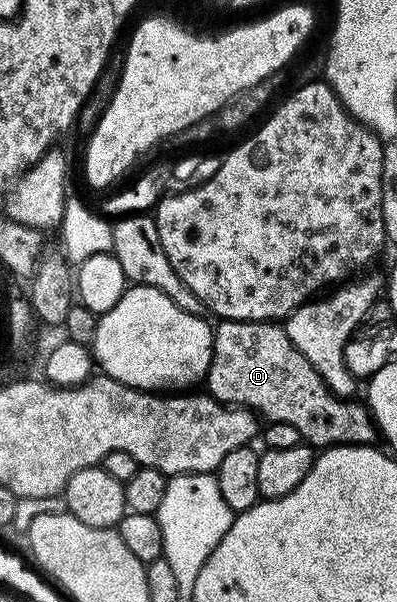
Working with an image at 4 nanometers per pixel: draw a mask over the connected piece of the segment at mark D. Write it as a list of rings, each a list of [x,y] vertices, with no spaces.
[[[220,320],[213,327],[211,365],[203,383],[220,403],[246,408],[270,423],[287,421],[314,449],[368,447],[379,439],[368,406],[356,403],[356,398],[336,395],[277,321]]]

